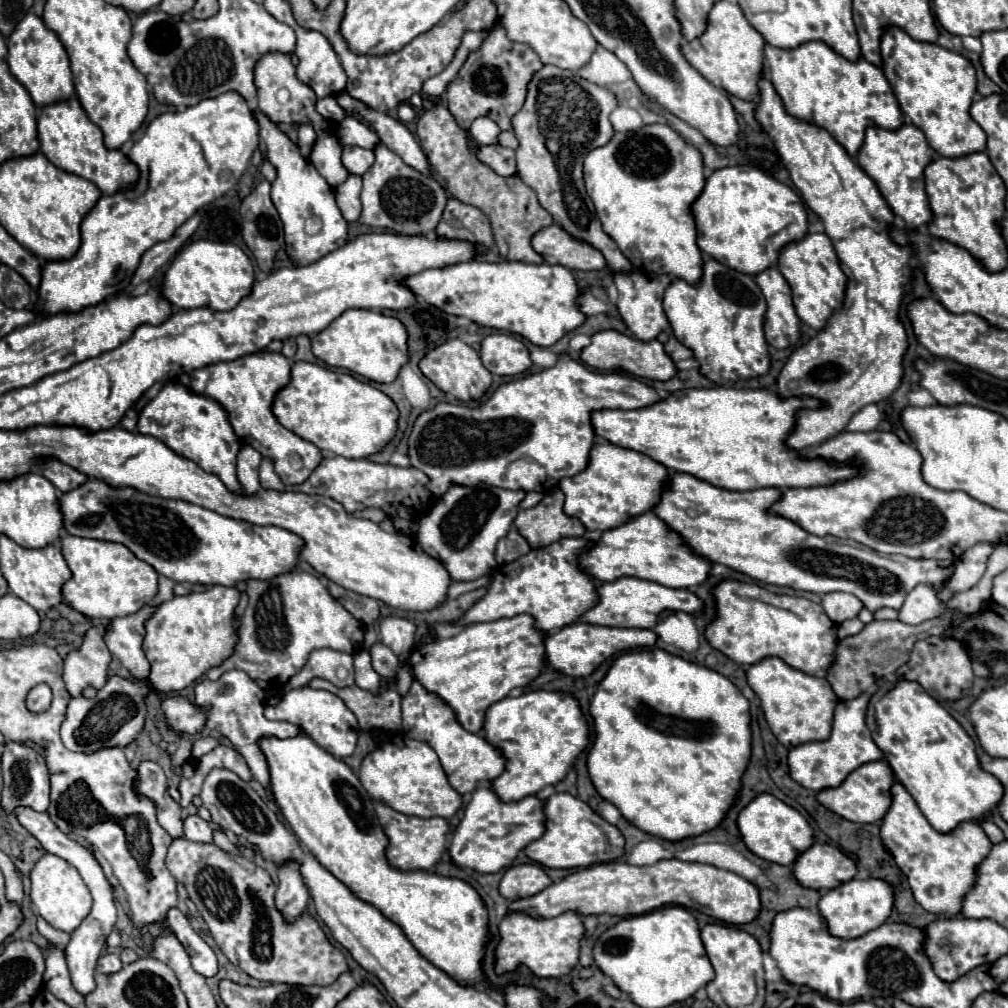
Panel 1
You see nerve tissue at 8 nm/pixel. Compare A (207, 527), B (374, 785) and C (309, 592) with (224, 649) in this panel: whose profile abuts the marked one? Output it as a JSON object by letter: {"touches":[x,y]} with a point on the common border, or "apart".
{"A":{"touches":[223,585]},"B":"apart","C":{"touches":[231,653]}}

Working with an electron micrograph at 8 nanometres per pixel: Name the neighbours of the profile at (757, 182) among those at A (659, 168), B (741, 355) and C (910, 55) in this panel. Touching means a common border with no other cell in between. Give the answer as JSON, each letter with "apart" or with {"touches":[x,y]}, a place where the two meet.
{"A":{"touches":[694,218]},"B":{"touches":[729,267]},"C":"apart"}

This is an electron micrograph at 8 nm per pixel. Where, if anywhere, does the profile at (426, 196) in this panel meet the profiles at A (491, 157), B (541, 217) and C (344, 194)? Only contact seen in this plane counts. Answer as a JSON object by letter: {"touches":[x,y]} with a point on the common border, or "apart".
{"A":"apart","B":{"touches":[442,183]},"C":{"touches":[360,198]}}

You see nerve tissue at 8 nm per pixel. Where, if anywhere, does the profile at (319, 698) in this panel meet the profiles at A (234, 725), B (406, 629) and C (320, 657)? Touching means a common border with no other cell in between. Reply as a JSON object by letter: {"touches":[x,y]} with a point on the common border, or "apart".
{"A":{"touches":[280,720]},"B":"apart","C":{"touches":[293,689]}}

